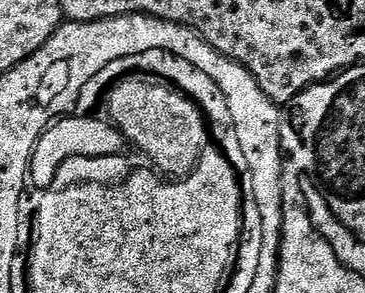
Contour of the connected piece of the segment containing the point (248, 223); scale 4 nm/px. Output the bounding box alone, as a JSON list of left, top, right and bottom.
[26,17,284,263]

